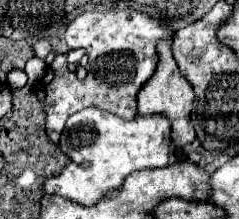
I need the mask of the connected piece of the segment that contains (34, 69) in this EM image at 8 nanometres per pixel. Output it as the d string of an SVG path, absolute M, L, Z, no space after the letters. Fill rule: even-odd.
M33 56L33 58L25 64L25 72L27 72L27 76L29 76L29 86L33 86L33 84L37 84L37 82L41 80L41 76L45 74L45 68L47 68L45 60L41 60L41 58L37 58L37 56Z

